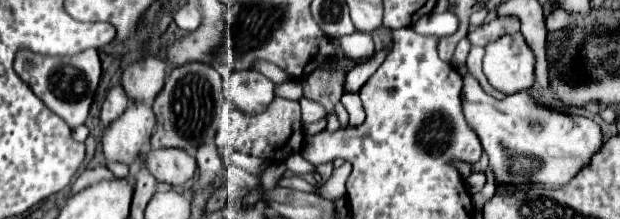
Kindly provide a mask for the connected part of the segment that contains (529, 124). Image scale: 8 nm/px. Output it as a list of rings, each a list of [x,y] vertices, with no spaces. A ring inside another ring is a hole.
[[[472,74],[464,76],[464,116],[478,132],[484,152],[490,158],[496,186],[518,186],[524,182],[566,186],[592,156],[602,148],[600,124],[586,116],[572,116],[540,104],[528,92],[510,94],[504,100],[488,96]]]

